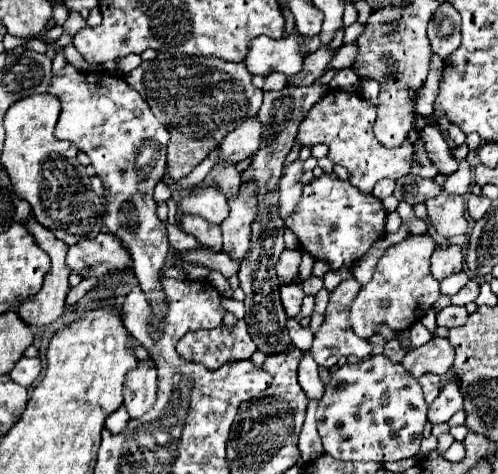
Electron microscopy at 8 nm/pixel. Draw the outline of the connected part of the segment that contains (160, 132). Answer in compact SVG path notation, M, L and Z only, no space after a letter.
M66 64L58 76L52 76L48 94L58 96L62 104L56 138L70 140L78 146L78 150L86 152L104 184L104 226L110 234L120 238L132 254L134 274L152 304L152 338L158 340L162 332L160 320L164 318L164 312L168 312L160 280L170 244L166 226L156 216L152 192L166 172L166 146L170 134L156 120L142 96L120 76L110 76L106 72L78 72L72 64Z

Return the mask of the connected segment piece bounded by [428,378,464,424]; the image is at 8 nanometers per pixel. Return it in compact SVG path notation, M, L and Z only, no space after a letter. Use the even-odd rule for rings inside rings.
M452 378L428 408L430 424L448 422L458 410L462 410L462 402L464 400L462 400L462 392L458 388L458 382Z

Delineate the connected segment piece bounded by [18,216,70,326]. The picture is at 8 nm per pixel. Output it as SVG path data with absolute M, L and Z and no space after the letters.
M34 216L28 218L28 228L30 232L34 234L38 246L50 256L52 260L52 266L50 266L50 272L46 274L44 278L44 284L42 284L42 290L32 298L32 300L26 300L20 308L18 308L18 314L20 318L30 324L30 326L46 326L46 324L52 324L62 312L64 312L64 300L66 300L66 294L70 292L70 286L68 286L68 266L66 266L66 252L68 252L68 246L64 242L60 242L56 236L52 236L50 230L46 230L44 226L40 226Z

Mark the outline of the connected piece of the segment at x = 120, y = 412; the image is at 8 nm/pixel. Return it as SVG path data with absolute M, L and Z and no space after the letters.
M120 406L120 408L118 408L116 412L112 412L112 416L106 420L106 428L108 428L110 432L120 432L120 430L128 424L128 420L130 420L130 416L128 416L126 408Z

